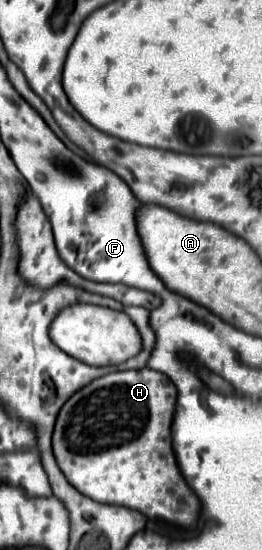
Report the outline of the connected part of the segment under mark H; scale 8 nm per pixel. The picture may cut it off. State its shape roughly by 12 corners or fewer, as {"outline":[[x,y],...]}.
{"outline":[[113,372],[61,408],[53,454],[97,502],[191,526],[175,384]]}

